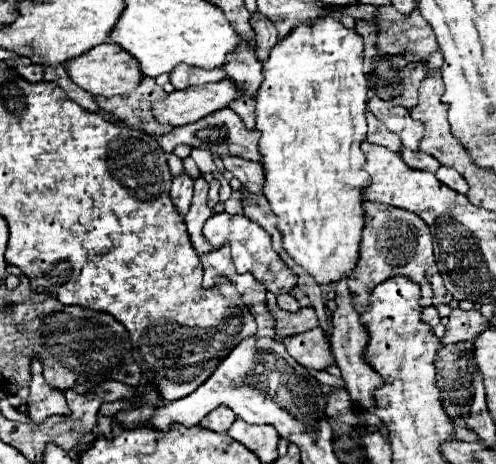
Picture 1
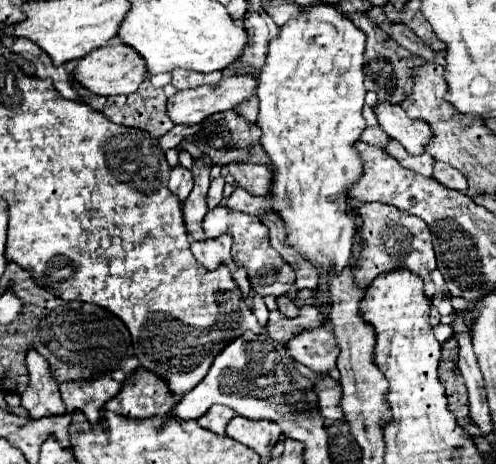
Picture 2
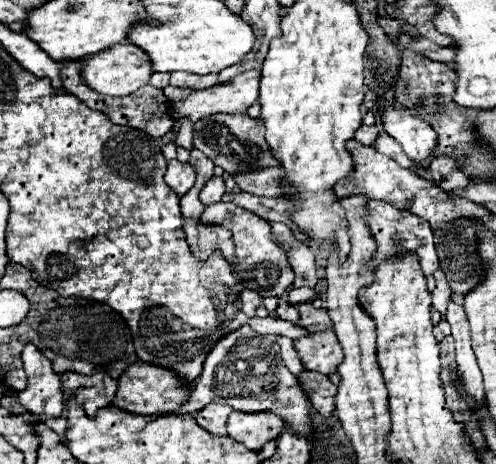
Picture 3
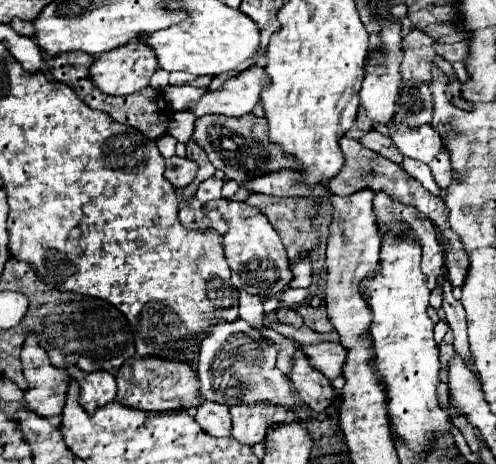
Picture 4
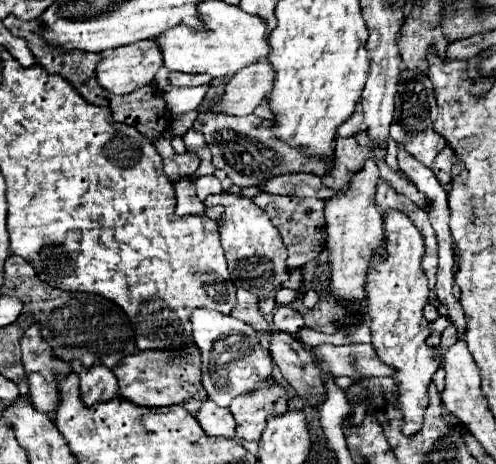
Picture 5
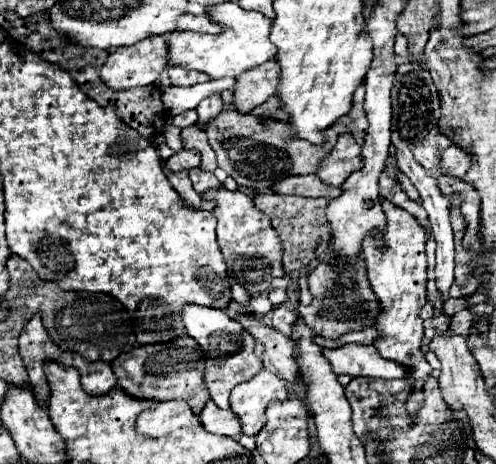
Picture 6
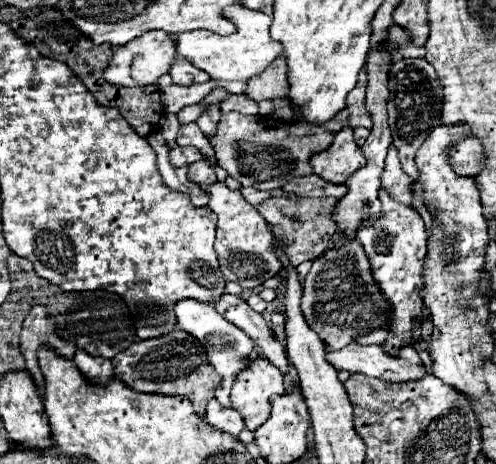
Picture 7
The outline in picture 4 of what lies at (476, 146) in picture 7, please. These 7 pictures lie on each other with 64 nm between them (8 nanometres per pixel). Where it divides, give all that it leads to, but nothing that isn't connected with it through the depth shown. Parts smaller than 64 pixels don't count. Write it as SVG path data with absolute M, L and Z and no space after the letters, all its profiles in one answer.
M442 150L432 162L430 162L430 170L432 176L436 180L436 184L446 192L448 184L452 182L452 164L450 164L450 154L446 150Z

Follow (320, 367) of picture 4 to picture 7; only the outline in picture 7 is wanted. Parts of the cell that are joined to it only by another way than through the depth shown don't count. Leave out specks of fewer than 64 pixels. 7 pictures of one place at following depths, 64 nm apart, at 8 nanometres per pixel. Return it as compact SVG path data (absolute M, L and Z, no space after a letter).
M352 342L342 350L326 352L326 356L336 370L346 370L350 374L360 372L386 382L420 380L428 374L418 352L410 346L402 348L398 356L388 356L380 346L362 346Z

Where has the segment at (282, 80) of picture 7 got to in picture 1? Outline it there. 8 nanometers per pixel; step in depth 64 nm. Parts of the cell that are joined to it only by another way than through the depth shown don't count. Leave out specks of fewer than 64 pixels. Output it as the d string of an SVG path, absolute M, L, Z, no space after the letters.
M222 80L216 84L190 86L186 90L174 90L164 100L152 104L156 122L170 126L192 124L210 112L226 108L242 92L232 80Z

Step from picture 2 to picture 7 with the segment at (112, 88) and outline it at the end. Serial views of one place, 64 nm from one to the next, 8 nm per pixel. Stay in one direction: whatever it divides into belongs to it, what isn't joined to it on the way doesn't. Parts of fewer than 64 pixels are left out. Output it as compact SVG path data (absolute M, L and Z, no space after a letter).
M148 32L146 36L140 36L132 42L128 42L126 46L120 46L114 50L114 56L110 60L110 64L104 70L104 80L114 84L114 86L148 86L148 84L156 84L156 80L166 74L174 62L174 54L176 54L176 46L170 34L166 32Z

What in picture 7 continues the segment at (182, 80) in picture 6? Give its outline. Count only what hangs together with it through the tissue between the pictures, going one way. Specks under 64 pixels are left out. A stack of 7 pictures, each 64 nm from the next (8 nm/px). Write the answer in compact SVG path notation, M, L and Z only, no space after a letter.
M176 58L176 62L172 64L168 74L172 76L172 82L180 84L180 86L192 86L192 84L210 80L210 76L206 72L202 72L198 68L192 68L192 64L186 62L184 58Z

